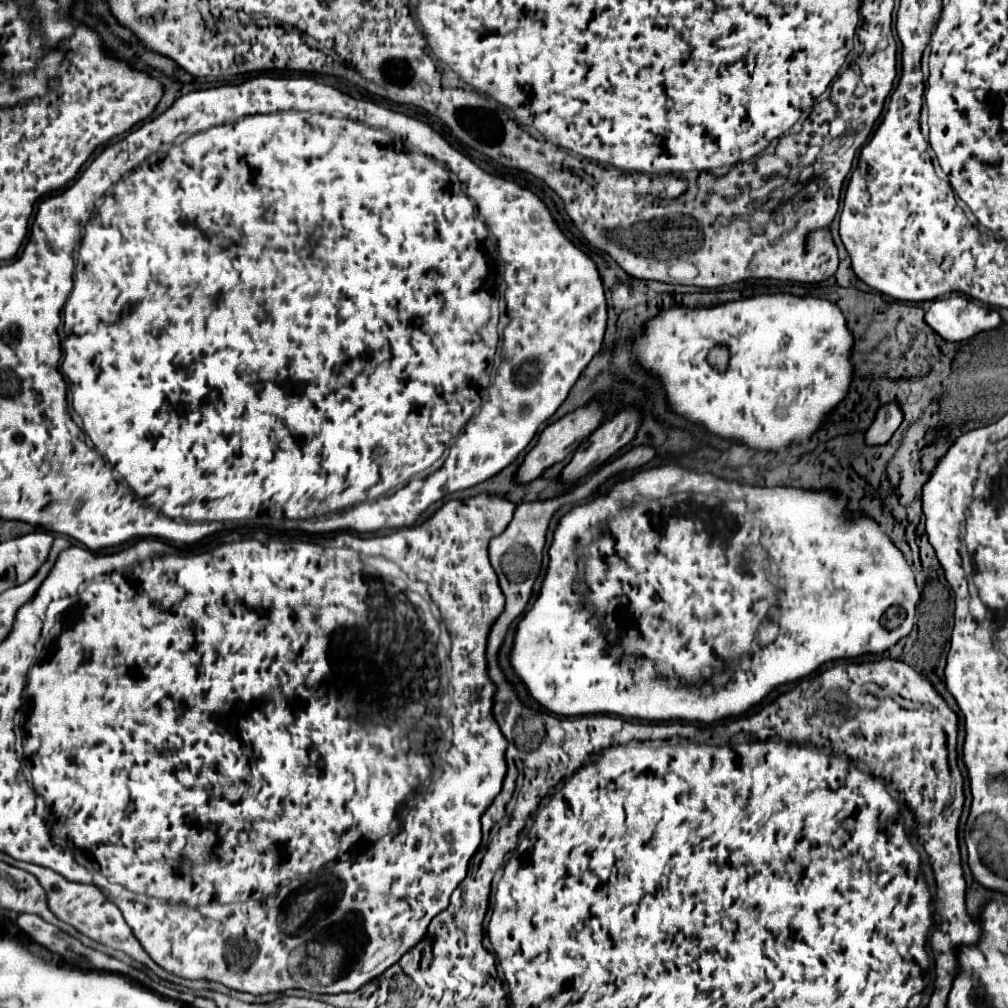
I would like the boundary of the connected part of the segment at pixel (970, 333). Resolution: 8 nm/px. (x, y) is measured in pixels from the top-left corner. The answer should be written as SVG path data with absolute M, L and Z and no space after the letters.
M952 292L949 297L933 300L925 312L925 322L947 342L969 340L979 332L1001 324L999 312L979 304L965 294Z

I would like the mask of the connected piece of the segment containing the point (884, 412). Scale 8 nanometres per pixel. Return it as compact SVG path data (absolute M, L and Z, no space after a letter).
M883 406L879 408L879 414L871 428L865 432L865 444L867 446L881 446L891 440L895 430L899 428L903 420L903 414L899 414L899 406Z

